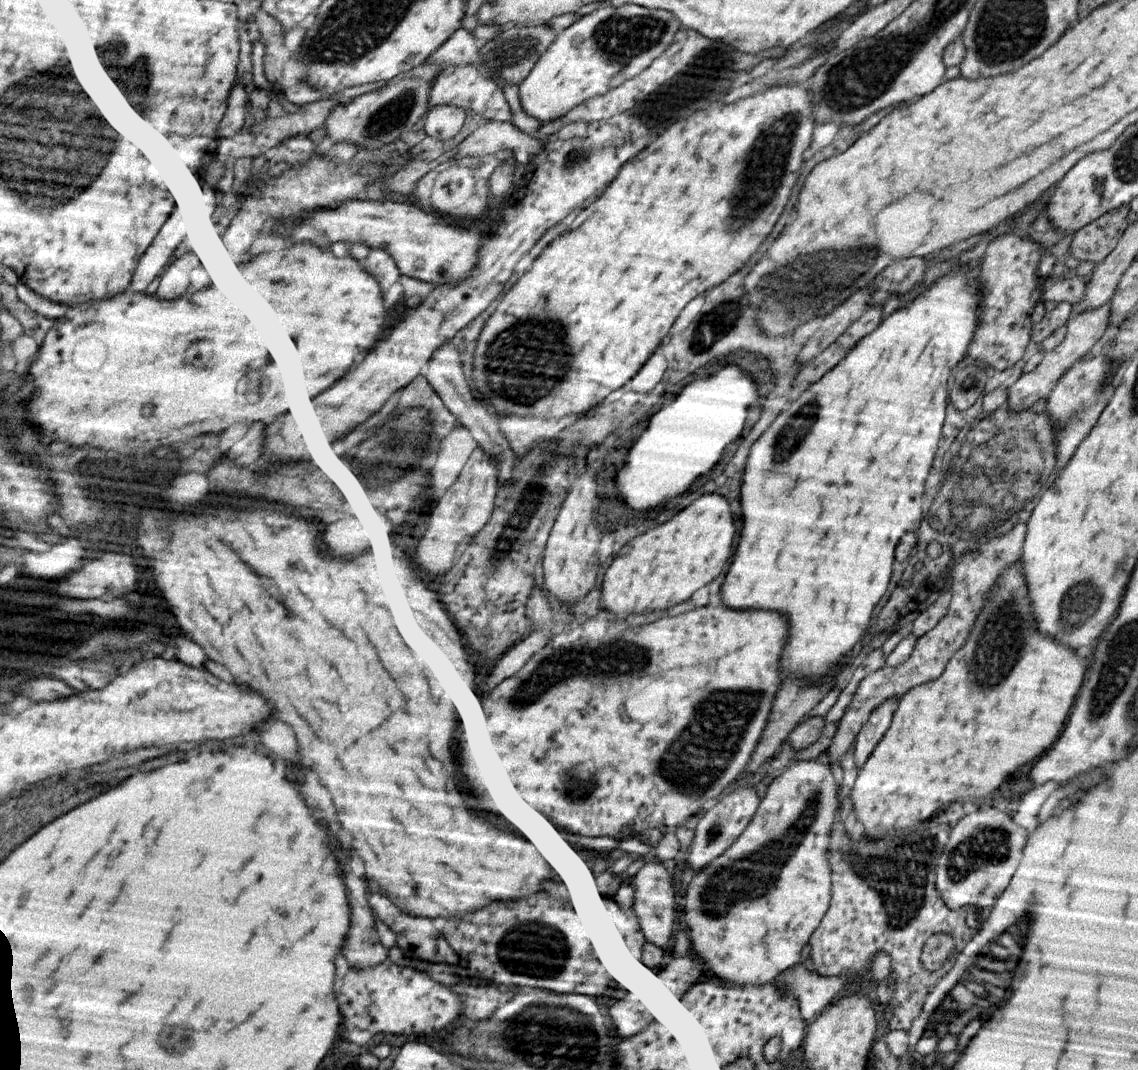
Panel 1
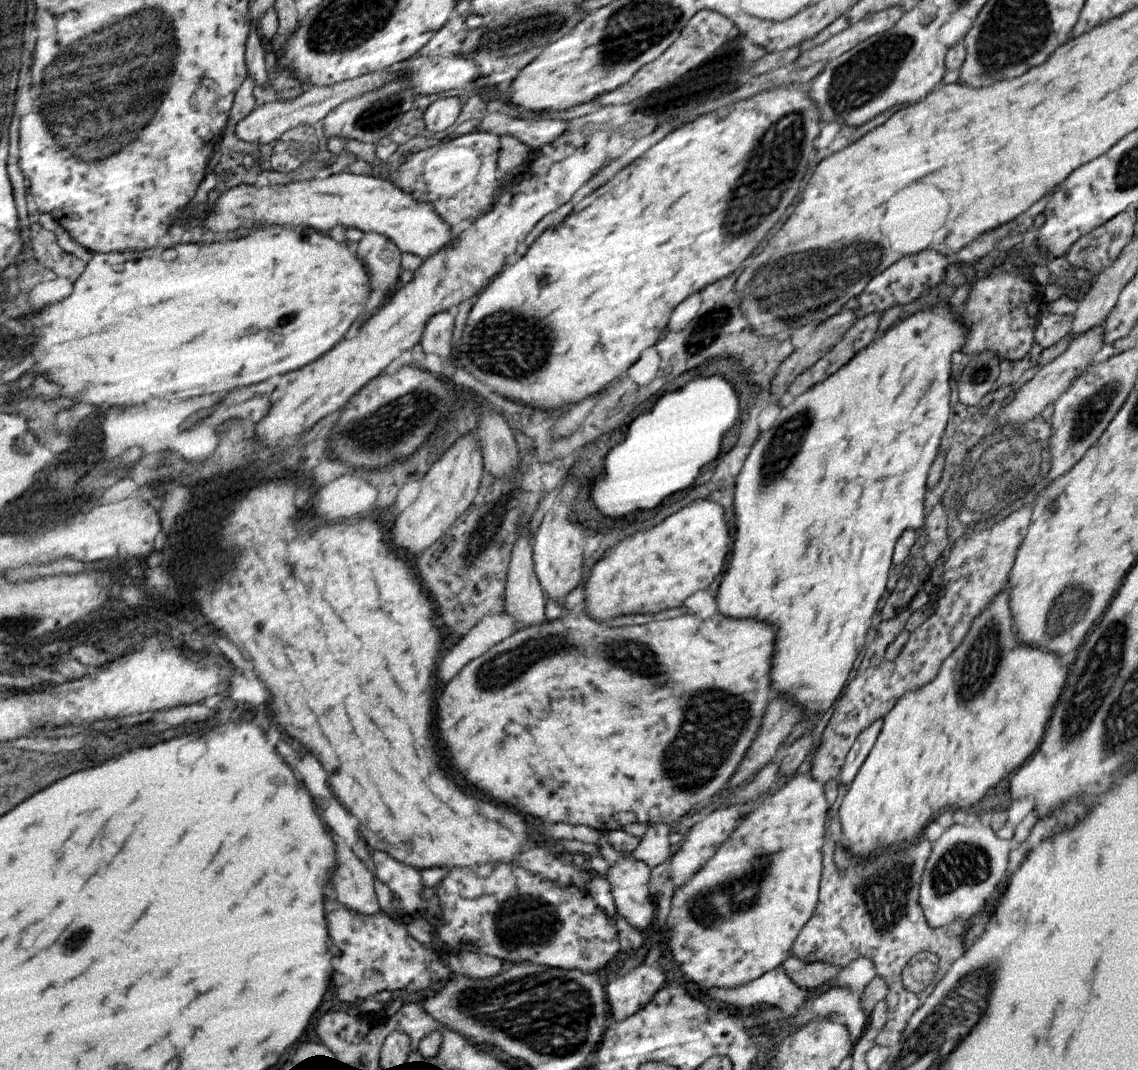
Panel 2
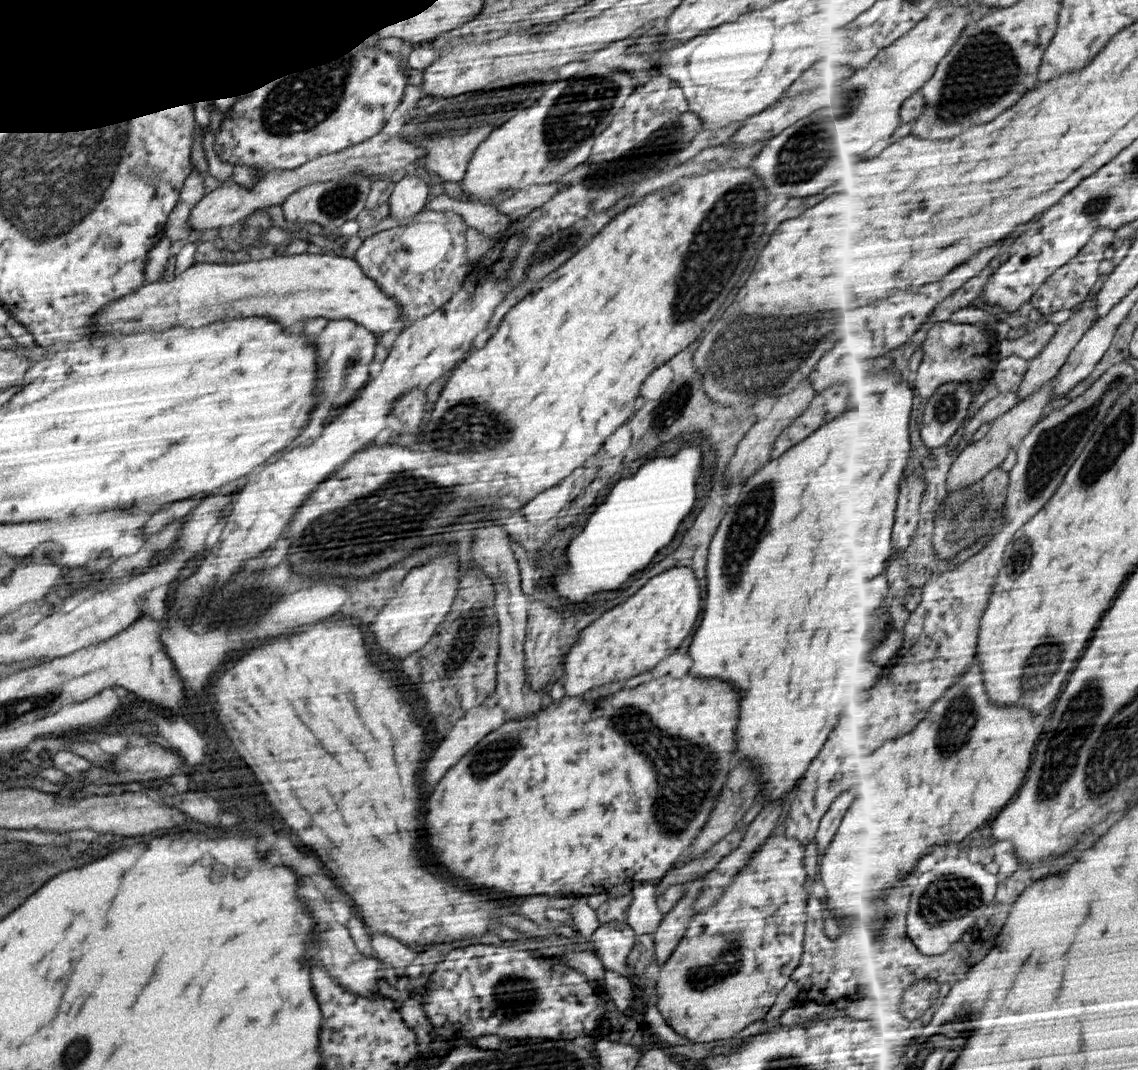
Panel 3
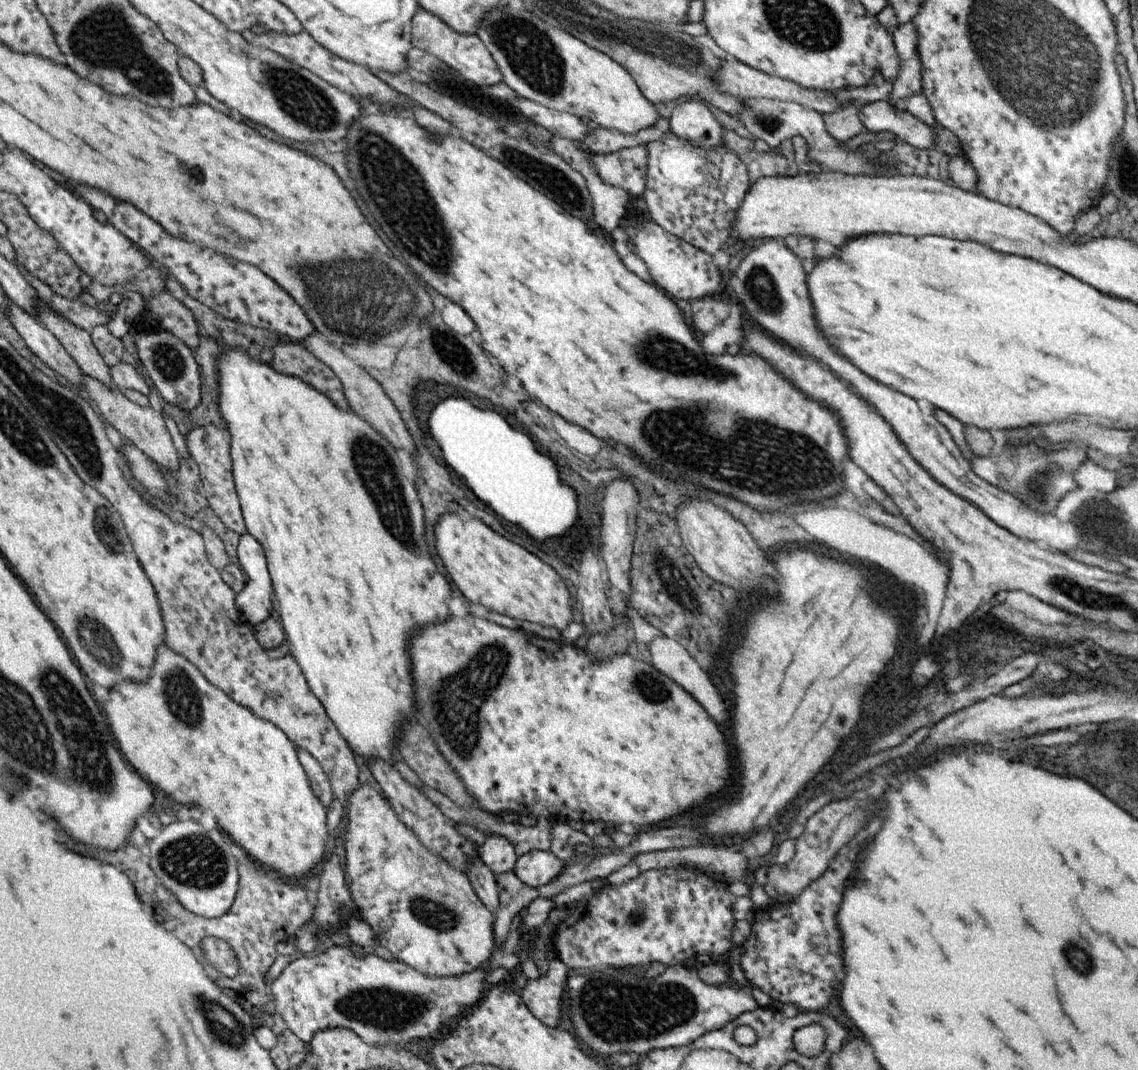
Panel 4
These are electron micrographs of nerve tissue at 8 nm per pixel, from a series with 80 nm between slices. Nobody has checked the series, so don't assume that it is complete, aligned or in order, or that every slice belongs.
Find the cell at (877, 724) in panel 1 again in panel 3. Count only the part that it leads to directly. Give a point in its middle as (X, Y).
(826, 831)

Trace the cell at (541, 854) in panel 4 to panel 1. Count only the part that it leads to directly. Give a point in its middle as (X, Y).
(653, 900)

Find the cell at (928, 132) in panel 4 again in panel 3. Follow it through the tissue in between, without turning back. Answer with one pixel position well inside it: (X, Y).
(382, 155)

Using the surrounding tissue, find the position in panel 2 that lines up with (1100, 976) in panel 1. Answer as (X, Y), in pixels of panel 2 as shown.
(1080, 1005)

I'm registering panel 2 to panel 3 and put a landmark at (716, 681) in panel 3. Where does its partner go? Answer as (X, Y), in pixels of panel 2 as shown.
(740, 629)

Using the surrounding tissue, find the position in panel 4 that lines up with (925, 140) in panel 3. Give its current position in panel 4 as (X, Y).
(175, 102)

